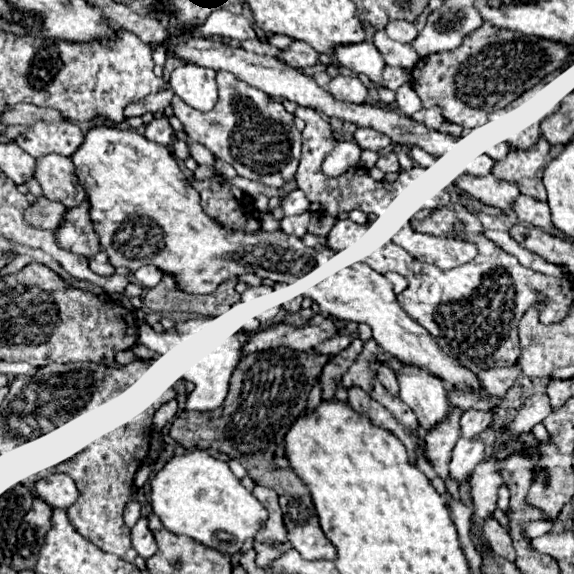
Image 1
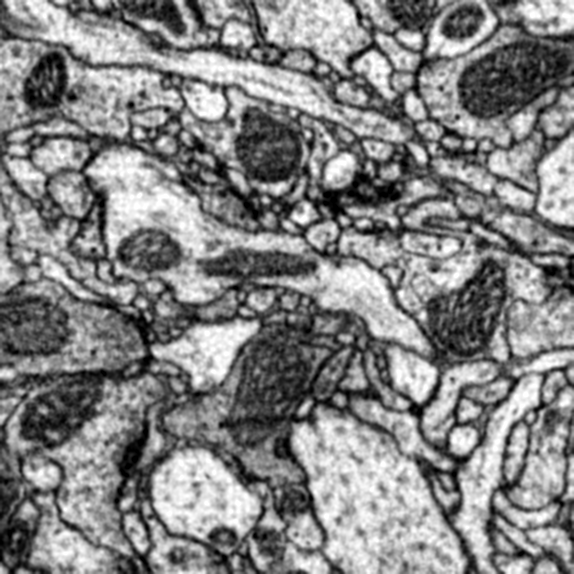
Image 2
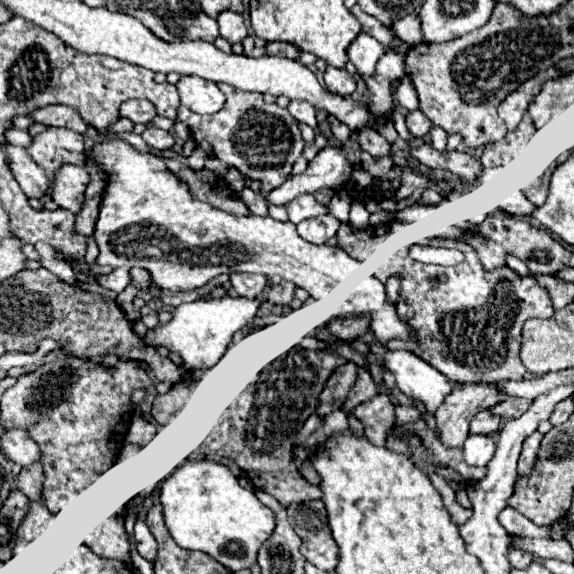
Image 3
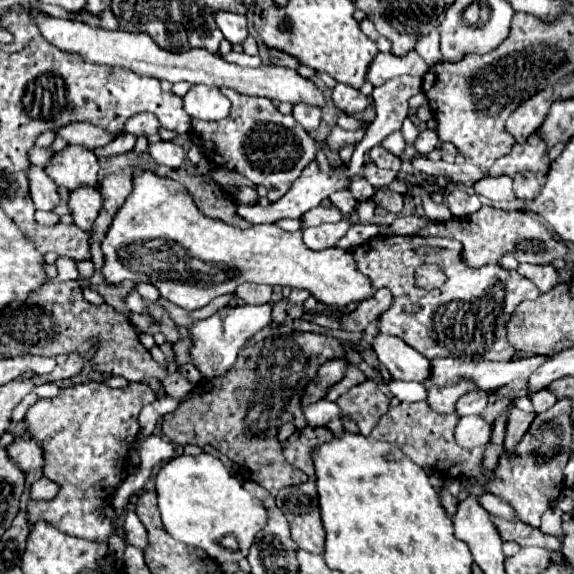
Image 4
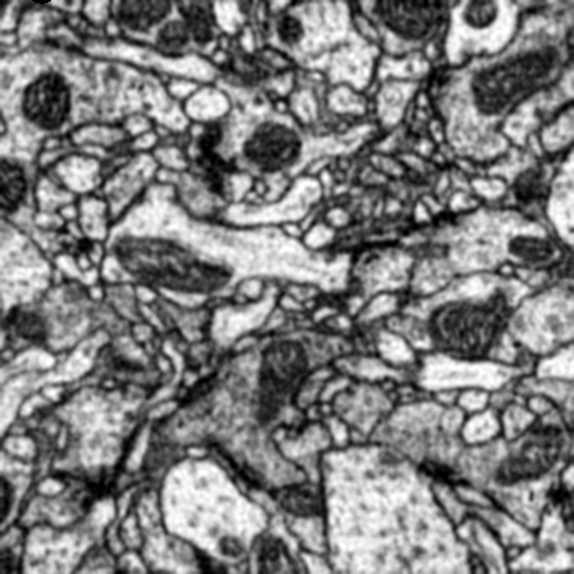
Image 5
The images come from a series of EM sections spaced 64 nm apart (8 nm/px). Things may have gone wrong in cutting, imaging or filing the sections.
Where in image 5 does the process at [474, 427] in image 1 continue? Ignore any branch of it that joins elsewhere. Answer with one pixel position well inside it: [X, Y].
[474, 401]

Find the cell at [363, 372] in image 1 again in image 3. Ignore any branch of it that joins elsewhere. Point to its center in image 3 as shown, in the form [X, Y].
[365, 388]

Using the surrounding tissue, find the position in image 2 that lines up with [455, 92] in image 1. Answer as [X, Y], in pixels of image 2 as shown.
[459, 98]

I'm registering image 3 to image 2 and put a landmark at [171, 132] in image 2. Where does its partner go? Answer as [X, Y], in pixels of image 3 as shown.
[163, 122]

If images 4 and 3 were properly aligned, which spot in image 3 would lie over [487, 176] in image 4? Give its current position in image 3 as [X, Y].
[479, 166]

